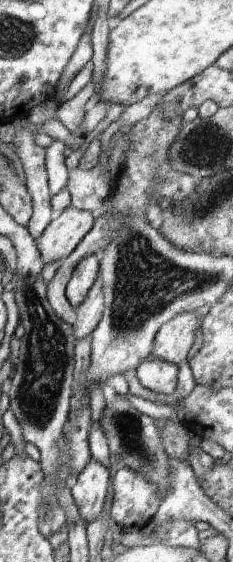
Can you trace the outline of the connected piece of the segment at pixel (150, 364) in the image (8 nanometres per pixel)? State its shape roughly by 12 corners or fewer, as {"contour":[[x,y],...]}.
{"contour":[[147,356],[135,369],[143,387],[173,395],[176,363]]}

